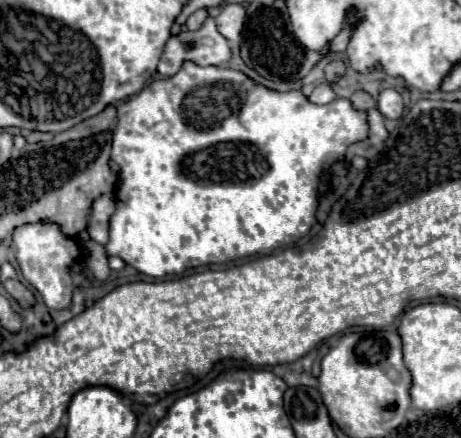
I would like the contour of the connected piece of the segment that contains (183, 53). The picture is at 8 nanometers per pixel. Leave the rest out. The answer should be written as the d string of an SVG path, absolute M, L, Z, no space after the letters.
M212 17L198 31L182 31L170 37L164 55L158 63L158 73L172 77L184 61L196 61L198 65L226 65L232 57L228 41L218 33Z

